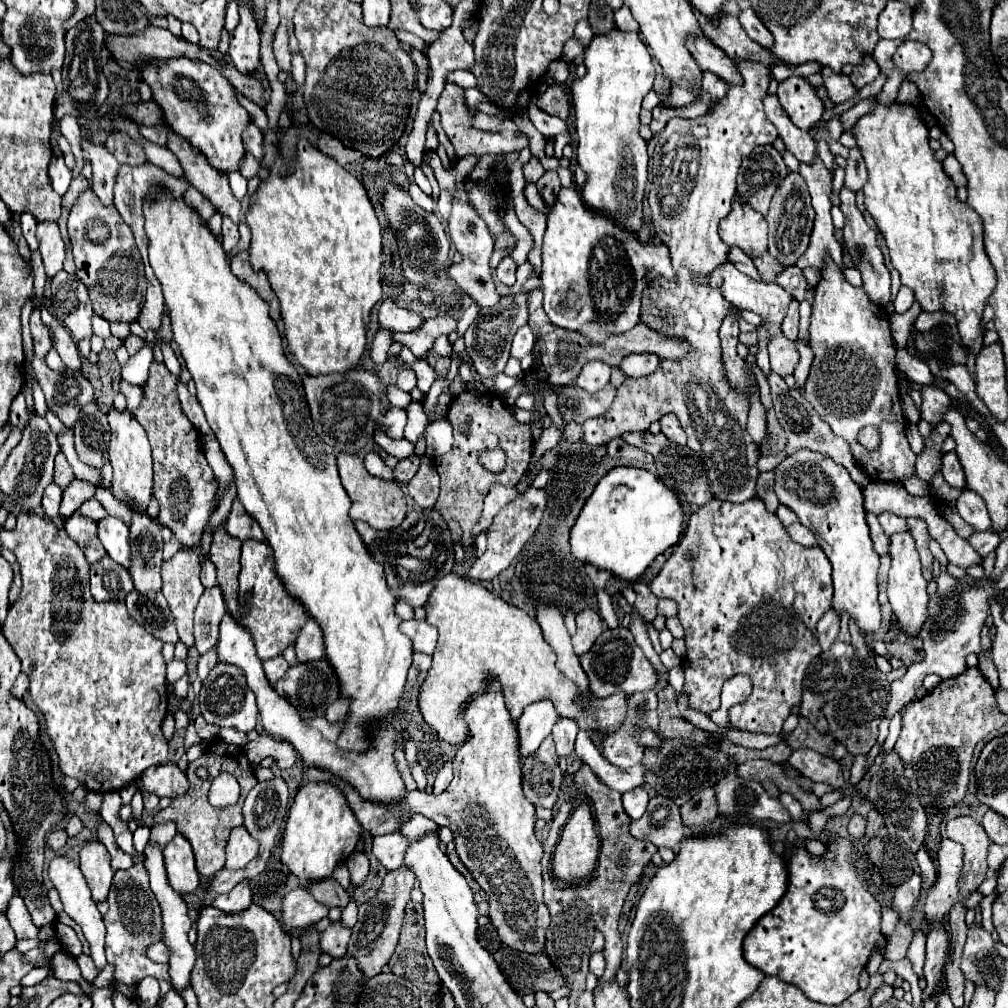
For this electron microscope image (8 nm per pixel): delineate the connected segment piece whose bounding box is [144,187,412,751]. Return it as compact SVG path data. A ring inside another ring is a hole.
M152 187L144 199L144 217L150 265L164 291L172 337L196 383L206 419L228 463L234 467L238 499L248 515L260 523L274 549L280 579L304 603L308 615L320 623L326 647L324 657L340 677L342 697L352 697L348 727L342 731L338 745L348 751L364 751L368 747L366 725L372 719L384 719L396 709L412 663L412 643L400 633L400 619L394 615L396 597L386 585L384 569L368 555L348 517L350 497L340 483L334 449L316 439L300 375L284 355L280 333L268 315L268 301L260 299L254 287L232 275L230 259L218 237L184 197L176 199L172 191Z

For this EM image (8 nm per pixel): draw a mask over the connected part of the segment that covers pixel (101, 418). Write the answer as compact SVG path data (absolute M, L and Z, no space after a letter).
M96 403L84 405L74 425L74 441L80 461L100 469L108 459L108 439L110 431L106 415Z

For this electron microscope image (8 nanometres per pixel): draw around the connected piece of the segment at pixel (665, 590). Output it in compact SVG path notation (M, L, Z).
M760 497L744 503L712 499L698 507L674 553L664 563L662 571L650 583L658 599L670 597L678 603L678 617L686 631L688 659L684 659L684 691L690 695L690 707L706 715L720 707L720 691L724 681L742 673L752 679L750 697L728 709L732 729L780 735L782 723L792 707L800 705L802 681L806 667L820 655L816 623L832 607L832 577L828 559L820 547L804 547L790 539L780 519L770 513Z

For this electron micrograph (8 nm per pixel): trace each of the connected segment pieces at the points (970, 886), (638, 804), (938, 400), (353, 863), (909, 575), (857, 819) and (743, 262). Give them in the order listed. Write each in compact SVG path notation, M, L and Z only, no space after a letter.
M956 817L948 821L946 835L964 847L964 871L960 879L962 893L966 895L970 891L976 891L976 887L988 875L986 851L992 841L988 839L982 825L972 817Z
M638 787L638 789L632 789L628 793L622 795L622 803L624 803L624 809L626 813L632 817L632 819L640 819L648 807L648 793L646 789Z
M924 385L924 389L922 389L922 409L920 409L924 421L928 421L932 425L942 423L942 415L944 415L944 411L948 411L950 405L952 405L952 401L942 389Z
M356 851L348 861L346 861L348 869L350 869L350 879L352 879L352 885L358 887L360 883L364 883L364 879L368 877L368 871L370 871L370 861L366 857L364 851Z
M900 533L900 535L890 537L890 557L892 557L892 567L890 567L890 575L888 575L888 601L894 609L894 617L900 625L900 629L906 631L910 637L918 637L928 619L928 601L930 599L926 593L928 581L922 575L920 557L918 557L916 545L914 545L914 539L910 533Z
M852 815L850 823L848 823L848 831L852 837L862 837L864 835L864 827L866 827L866 819L862 815Z
M730 249L728 259L736 265L736 269L738 269L738 271L746 273L748 277L752 277L752 279L756 279L756 281L762 281L762 277L760 277L760 273L758 273L756 265L752 263L752 259L750 259L744 251L740 251L740 249Z

